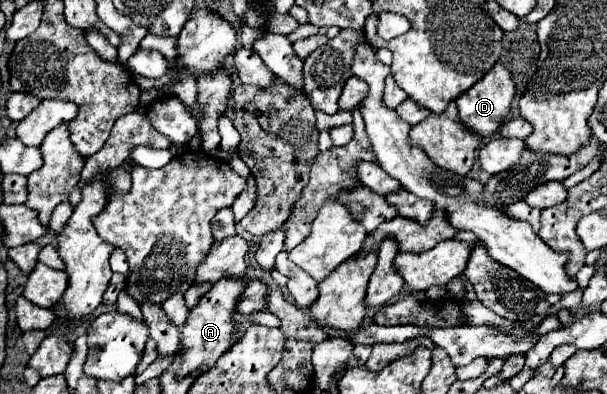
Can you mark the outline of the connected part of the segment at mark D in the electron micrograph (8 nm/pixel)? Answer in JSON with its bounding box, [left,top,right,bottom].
[456,64,514,138]

